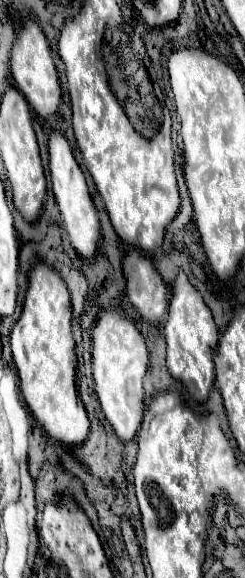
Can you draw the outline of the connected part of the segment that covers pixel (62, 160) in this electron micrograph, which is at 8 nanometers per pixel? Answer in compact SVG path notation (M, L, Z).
M52 133L50 141L48 141L48 155L50 155L52 191L54 191L60 215L62 215L62 223L64 223L64 227L68 231L68 237L70 237L70 245L76 249L76 253L82 259L88 261L88 259L92 259L96 255L96 249L98 249L100 221L98 221L98 213L96 213L96 207L92 203L92 197L88 193L88 185L86 185L84 173L82 173L80 165L76 163L76 159L72 155L72 147L66 141L64 135Z

